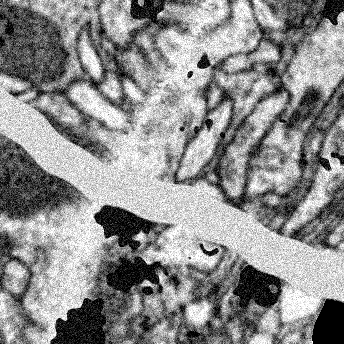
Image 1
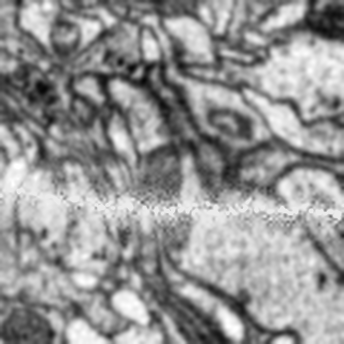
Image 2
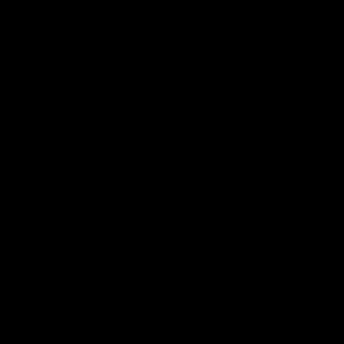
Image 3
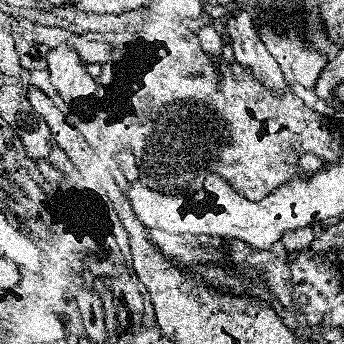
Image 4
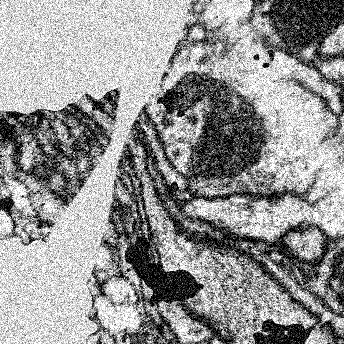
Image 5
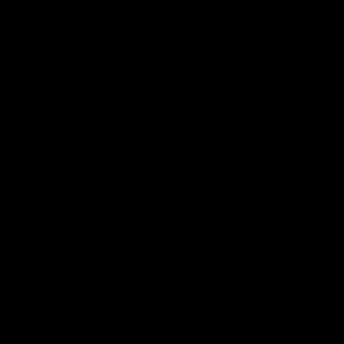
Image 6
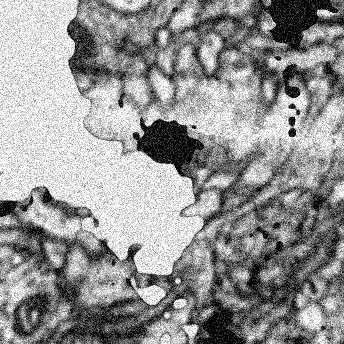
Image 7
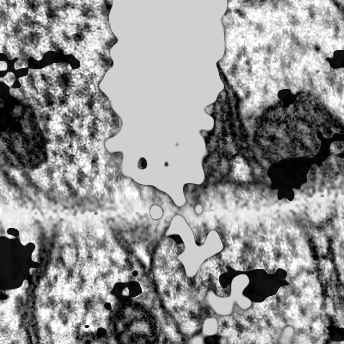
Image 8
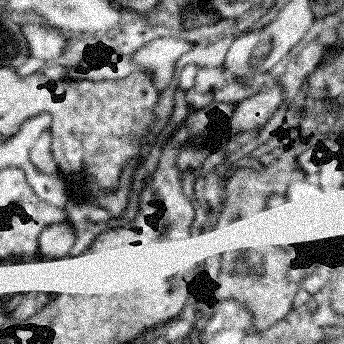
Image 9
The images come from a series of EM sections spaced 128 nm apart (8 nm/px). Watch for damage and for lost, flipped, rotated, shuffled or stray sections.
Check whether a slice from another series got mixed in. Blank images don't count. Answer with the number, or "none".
8

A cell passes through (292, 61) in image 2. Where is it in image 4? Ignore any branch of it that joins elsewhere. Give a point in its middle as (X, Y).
(193, 122)

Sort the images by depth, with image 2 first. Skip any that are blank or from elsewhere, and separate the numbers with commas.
2, 9, 5, 4, 7, 1

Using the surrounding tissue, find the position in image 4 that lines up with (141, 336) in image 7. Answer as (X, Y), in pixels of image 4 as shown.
(198, 322)

